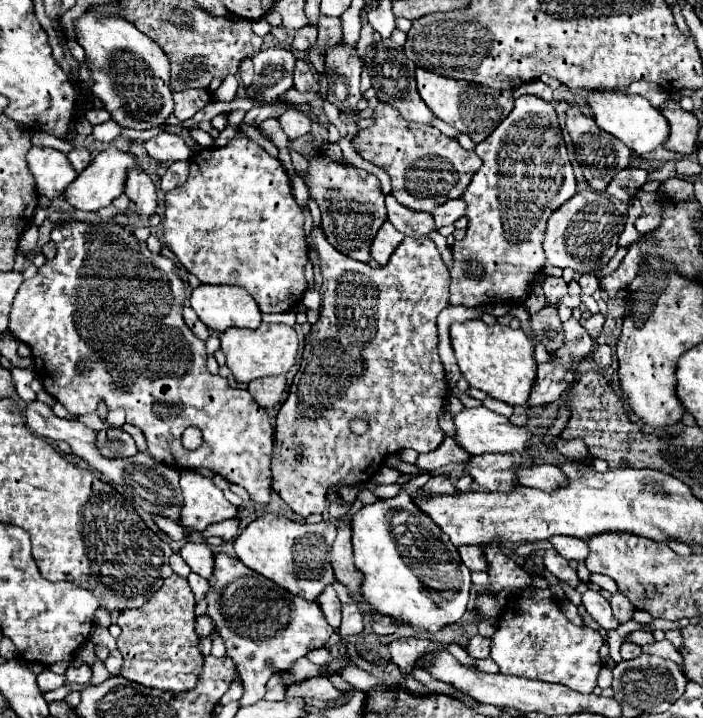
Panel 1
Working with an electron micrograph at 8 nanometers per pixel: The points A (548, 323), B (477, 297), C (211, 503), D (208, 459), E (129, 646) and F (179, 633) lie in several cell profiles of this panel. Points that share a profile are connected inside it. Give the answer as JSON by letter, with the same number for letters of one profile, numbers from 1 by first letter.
{"A":1,"B":2,"C":3,"D":4,"E":5,"F":5}

